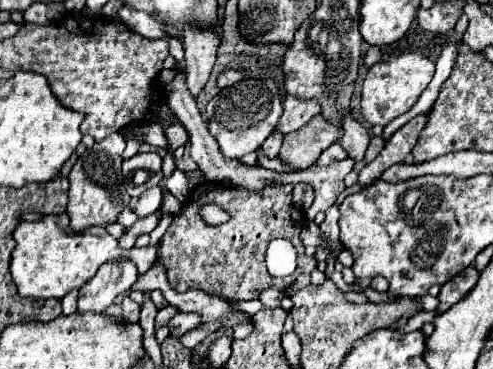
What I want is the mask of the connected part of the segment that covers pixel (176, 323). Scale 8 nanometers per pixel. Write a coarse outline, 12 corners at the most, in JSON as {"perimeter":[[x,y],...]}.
{"perimeter":[[178,312],[170,330],[182,336],[202,324],[200,314]]}

